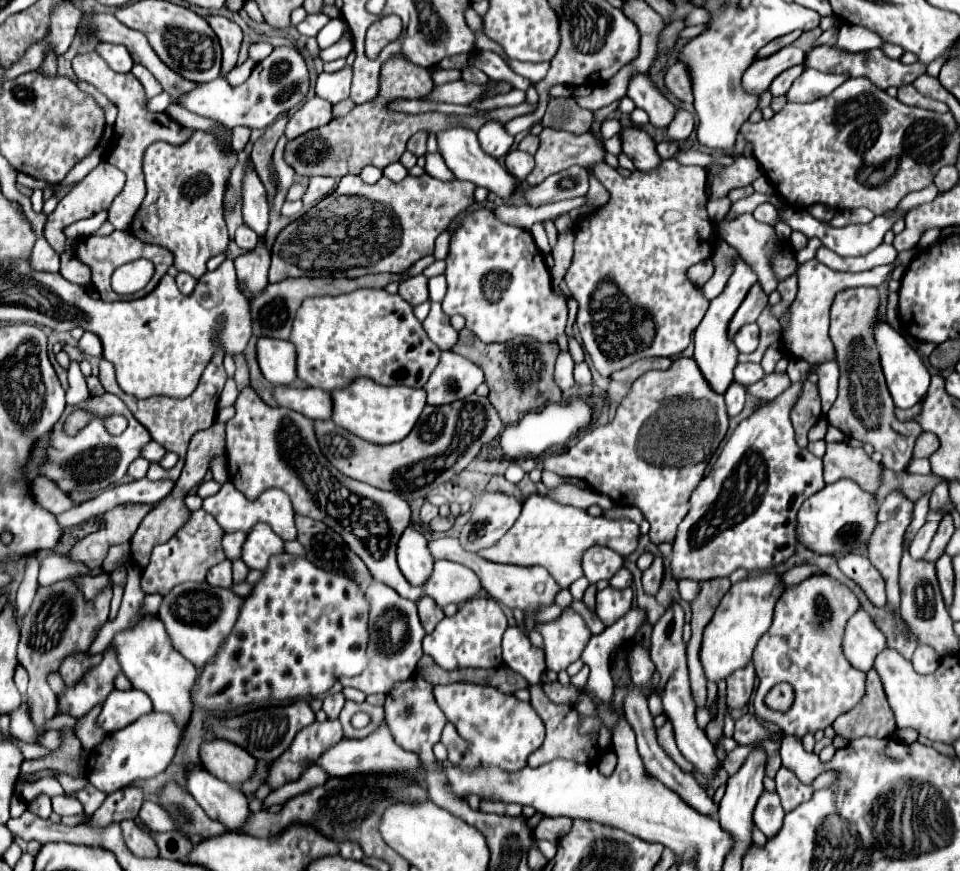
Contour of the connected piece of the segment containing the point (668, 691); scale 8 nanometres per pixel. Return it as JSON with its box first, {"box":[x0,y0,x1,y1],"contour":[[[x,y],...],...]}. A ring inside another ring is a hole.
{"box":[651,602,717,776],"contour":[[[671,602],[671,606],[665,610],[665,614],[653,624],[651,660],[659,672],[657,694],[661,696],[665,714],[669,716],[669,722],[675,728],[675,740],[677,740],[681,754],[689,762],[695,764],[697,772],[701,772],[705,776],[713,776],[717,770],[717,758],[713,758],[713,744],[705,738],[705,732],[695,722],[695,698],[693,698],[691,684],[689,684],[687,644],[683,642],[683,624],[685,624],[685,614],[677,602]]]}

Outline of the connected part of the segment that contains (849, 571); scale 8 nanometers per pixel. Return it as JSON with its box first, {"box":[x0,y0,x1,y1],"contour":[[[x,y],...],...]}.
{"box":[837,554,885,606],"contour":[[[841,554],[837,564],[845,576],[857,582],[875,606],[885,606],[885,580],[865,554]]]}

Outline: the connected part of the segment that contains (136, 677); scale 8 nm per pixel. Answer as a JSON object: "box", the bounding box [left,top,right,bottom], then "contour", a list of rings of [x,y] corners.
{"box":[111,616,197,728],"contour":[[[149,616],[145,618],[145,622],[139,622],[133,630],[117,634],[111,646],[117,648],[117,660],[123,668],[123,674],[131,680],[133,688],[143,690],[153,700],[155,712],[173,716],[173,720],[181,728],[189,726],[189,718],[193,712],[191,690],[197,680],[197,668],[187,658],[177,654],[177,650],[173,650],[165,624],[159,618]]]}

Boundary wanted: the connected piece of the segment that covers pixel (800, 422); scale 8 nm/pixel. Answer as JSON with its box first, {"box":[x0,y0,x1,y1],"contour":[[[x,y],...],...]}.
{"box":[791,380,821,448],"contour":[[[807,380],[801,388],[801,394],[799,394],[795,406],[791,408],[791,422],[795,428],[795,440],[801,448],[807,446],[807,432],[811,426],[817,424],[819,416],[821,416],[821,402],[819,402],[817,386]]]}

